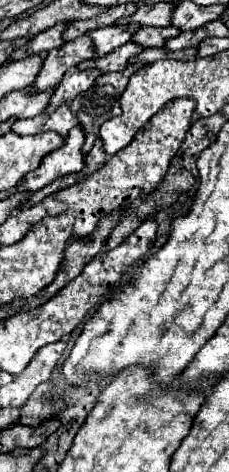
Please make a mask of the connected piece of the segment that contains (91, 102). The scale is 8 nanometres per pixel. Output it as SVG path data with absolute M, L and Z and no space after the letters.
M94 84L90 90L78 94L70 102L70 108L78 116L82 128L84 128L84 134L86 134L86 142L82 148L84 154L88 154L92 150L92 144L98 138L100 126L106 120L122 114L120 104L118 104L118 96L116 96L114 88L108 84L106 86Z

